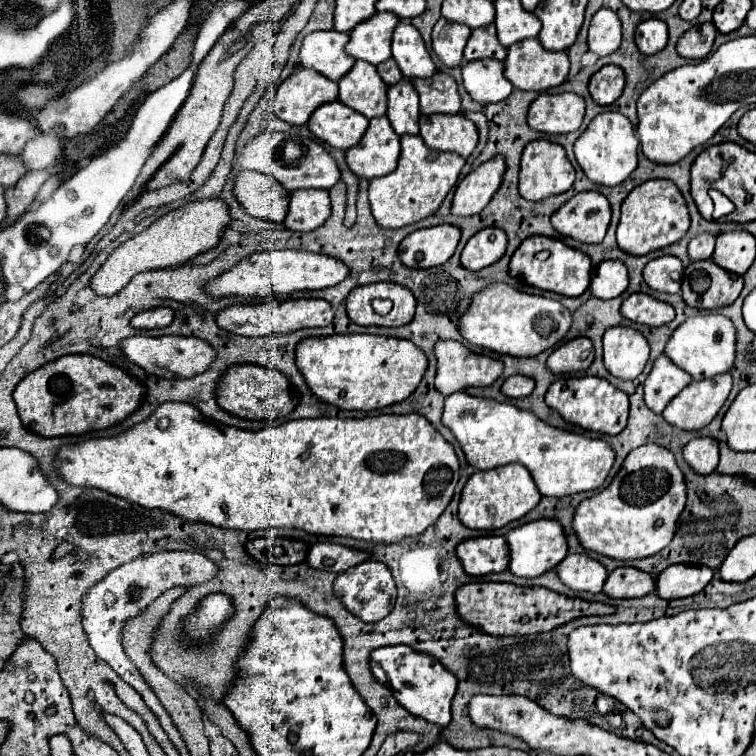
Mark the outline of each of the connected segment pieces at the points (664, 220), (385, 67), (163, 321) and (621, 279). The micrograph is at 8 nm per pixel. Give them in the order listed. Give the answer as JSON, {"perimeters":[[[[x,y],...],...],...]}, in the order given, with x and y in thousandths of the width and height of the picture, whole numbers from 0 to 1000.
{"perimeters":[[[[862,237],[839,247],[823,269],[823,287],[817,295],[817,324],[833,337],[854,337],[868,329],[878,329],[907,311],[913,300],[913,284],[907,266],[897,247],[884,237]]],[[[519,75],[513,81],[505,81],[497,91],[500,91],[503,102],[511,107],[511,112],[521,112],[521,110],[526,110],[532,104],[532,97],[529,97],[529,91],[526,91],[526,86],[524,86],[524,81]]],[[[204,406],[196,411],[188,411],[175,419],[175,430],[180,435],[212,435],[228,427],[230,411],[225,406]]],[[[796,345],[783,364],[780,385],[791,396],[810,396],[831,382],[831,358],[823,345]]]]}

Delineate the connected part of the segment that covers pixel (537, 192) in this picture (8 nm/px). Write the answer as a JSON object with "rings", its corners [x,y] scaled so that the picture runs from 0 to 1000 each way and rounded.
{"rings":[[[704,187],[696,192],[690,202],[690,218],[688,218],[688,258],[698,266],[717,266],[733,258],[741,258],[751,253],[759,242],[759,221],[749,208],[749,200],[743,192],[733,187]]]}

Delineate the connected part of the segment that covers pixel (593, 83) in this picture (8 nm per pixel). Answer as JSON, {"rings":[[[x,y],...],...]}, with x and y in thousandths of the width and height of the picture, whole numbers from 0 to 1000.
{"rings":[[[802,86],[780,104],[780,126],[791,139],[812,136],[825,120],[825,94],[817,86]]]}

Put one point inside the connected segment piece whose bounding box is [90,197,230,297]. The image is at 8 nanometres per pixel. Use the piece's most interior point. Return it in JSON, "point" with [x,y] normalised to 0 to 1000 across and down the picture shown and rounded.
{"point":[261,300]}

